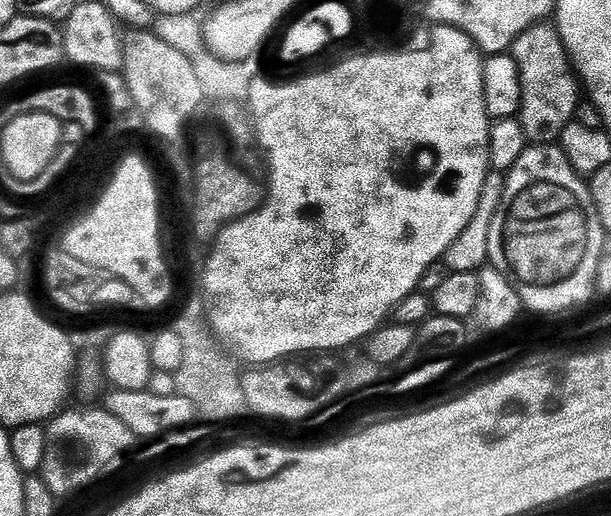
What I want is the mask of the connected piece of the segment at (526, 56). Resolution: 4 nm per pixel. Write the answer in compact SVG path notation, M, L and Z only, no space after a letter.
M548 22L527 28L512 43L510 55L522 78L522 106L518 119L528 143L532 146L555 145L562 130L573 123L576 108L582 102L582 88L559 30Z

